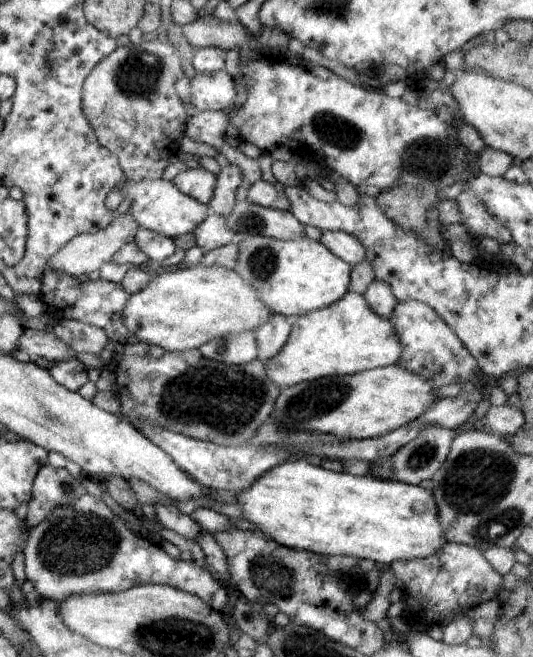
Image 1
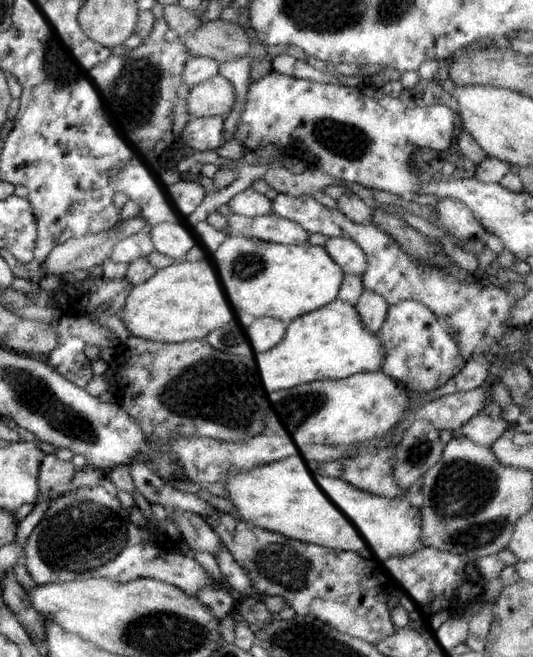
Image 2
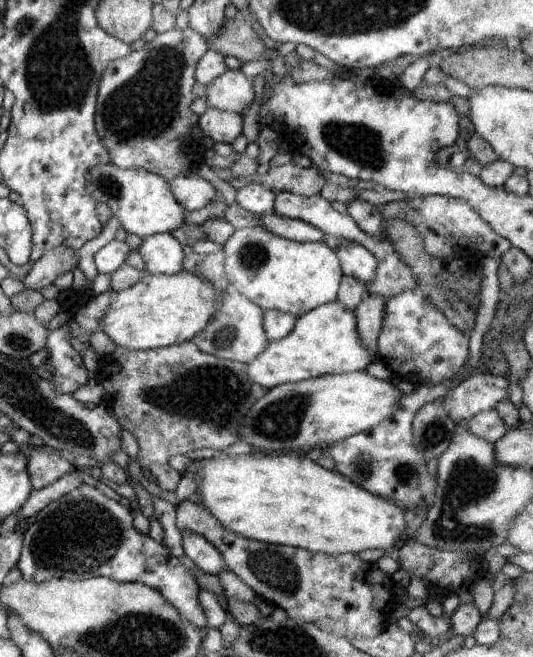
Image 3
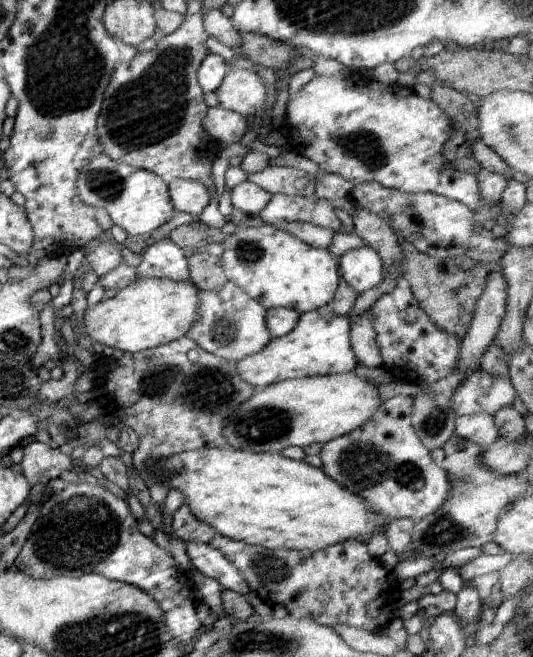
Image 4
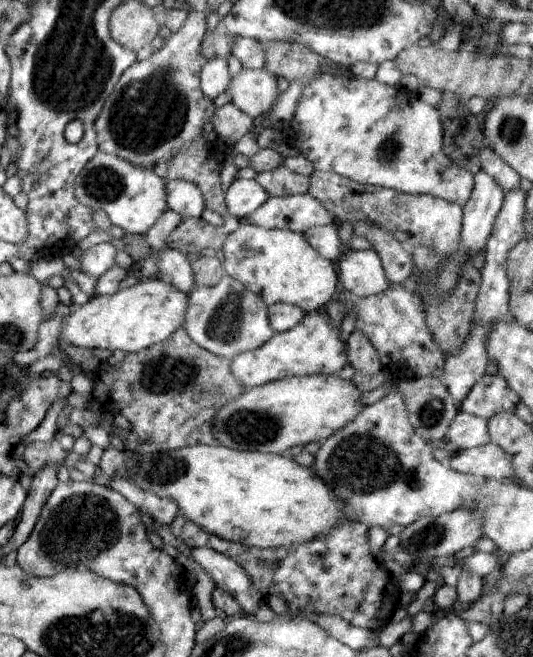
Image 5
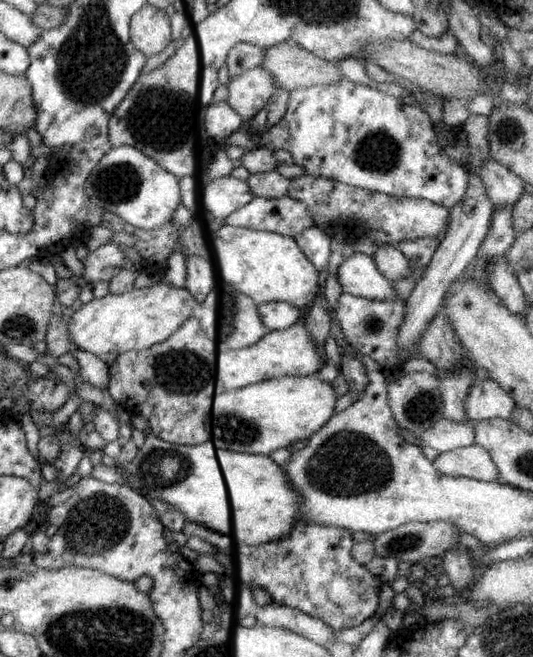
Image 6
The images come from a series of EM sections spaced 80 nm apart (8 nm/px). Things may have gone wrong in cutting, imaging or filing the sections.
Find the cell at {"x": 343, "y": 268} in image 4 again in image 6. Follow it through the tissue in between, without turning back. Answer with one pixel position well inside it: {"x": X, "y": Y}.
{"x": 359, "y": 276}

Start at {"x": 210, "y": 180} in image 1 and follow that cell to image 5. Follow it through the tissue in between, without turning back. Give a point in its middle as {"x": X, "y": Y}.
{"x": 184, "y": 198}

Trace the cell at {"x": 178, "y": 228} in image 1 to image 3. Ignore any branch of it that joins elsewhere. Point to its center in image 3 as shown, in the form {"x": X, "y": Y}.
{"x": 144, "y": 203}

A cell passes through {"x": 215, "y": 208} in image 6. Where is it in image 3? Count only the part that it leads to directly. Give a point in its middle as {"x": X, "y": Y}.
{"x": 255, "y": 200}

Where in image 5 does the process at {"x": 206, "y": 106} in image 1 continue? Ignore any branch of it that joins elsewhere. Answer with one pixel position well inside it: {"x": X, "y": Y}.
{"x": 253, "y": 91}

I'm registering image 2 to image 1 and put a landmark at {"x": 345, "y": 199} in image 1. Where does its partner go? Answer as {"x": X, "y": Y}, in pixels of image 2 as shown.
{"x": 342, "y": 201}

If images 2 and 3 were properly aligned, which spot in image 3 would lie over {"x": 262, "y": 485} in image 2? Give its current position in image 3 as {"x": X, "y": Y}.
{"x": 254, "y": 490}

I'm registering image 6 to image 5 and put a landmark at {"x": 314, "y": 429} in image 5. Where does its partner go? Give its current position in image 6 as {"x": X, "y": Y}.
{"x": 302, "y": 430}

